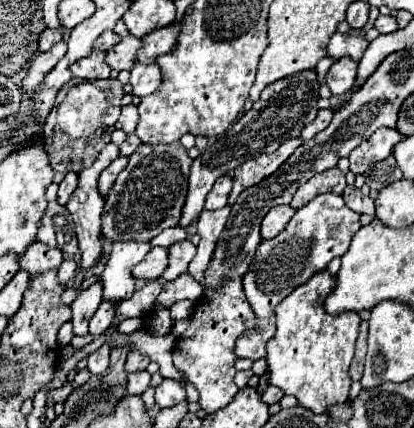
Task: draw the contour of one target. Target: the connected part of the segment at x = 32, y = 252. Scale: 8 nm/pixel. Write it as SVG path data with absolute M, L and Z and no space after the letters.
M38 241L28 247L28 253L20 257L20 267L30 273L30 277L42 275L46 271L54 271L62 263L62 253L60 249L48 249L46 245L40 245Z

